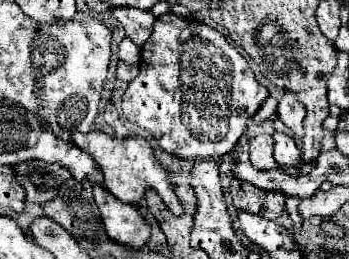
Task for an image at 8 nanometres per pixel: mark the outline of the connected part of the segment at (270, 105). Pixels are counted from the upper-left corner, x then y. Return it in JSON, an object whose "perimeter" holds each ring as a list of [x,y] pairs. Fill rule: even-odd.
{"perimeter":[[[268,97],[256,114],[251,118],[250,122],[259,123],[276,113],[278,101],[273,97]]]}

